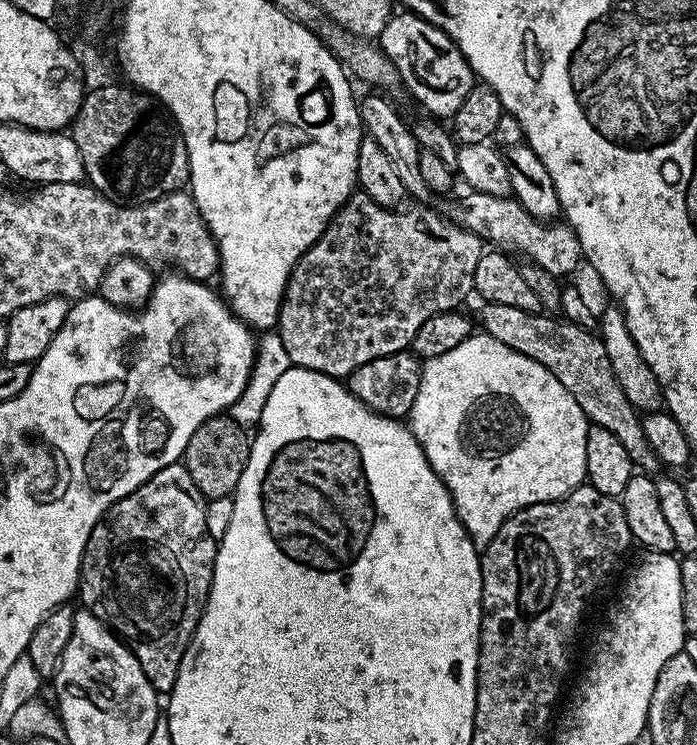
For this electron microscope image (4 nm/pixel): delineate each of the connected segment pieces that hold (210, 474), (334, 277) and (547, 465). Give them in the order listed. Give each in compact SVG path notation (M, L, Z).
M228 414L211 416L190 438L182 457L185 470L190 474L201 497L213 500L232 496L242 478L242 470L248 461L250 436L246 428L232 420Z
M357 190L336 211L335 218L326 226L326 230L318 238L318 242L314 242L314 246L310 246L310 250L306 250L306 254L302 254L302 258L298 258L298 262L284 287L284 297L280 303L280 316L276 319L276 328L292 366L314 370L323 376L347 378L354 370L358 370L358 366L366 366L366 362L374 362L374 358L386 358L386 354L405 351L411 345L414 334L418 330L422 330L422 322L430 322L430 318L434 318L440 312L459 309L460 303L468 295L470 297L473 295L474 270L478 266L478 258L482 251L480 237L472 232L467 232L465 228L460 228L451 220L444 219L435 207L412 207L416 208L405 207L403 210L383 208L378 206L378 202L374 202L374 198Z
M473 334L466 342L458 342L454 350L423 361L410 427L434 474L446 486L456 507L456 516L480 550L514 513L542 502L560 500L585 483L588 475L586 434L590 422L582 414L582 406L574 402L570 390L546 366L538 366L534 358L502 346L498 338Z

